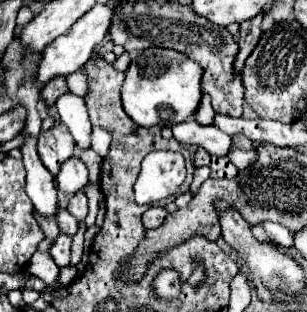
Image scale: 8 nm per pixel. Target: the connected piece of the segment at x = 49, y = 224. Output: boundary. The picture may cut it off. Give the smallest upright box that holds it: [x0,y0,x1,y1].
[34,208,58,238]

